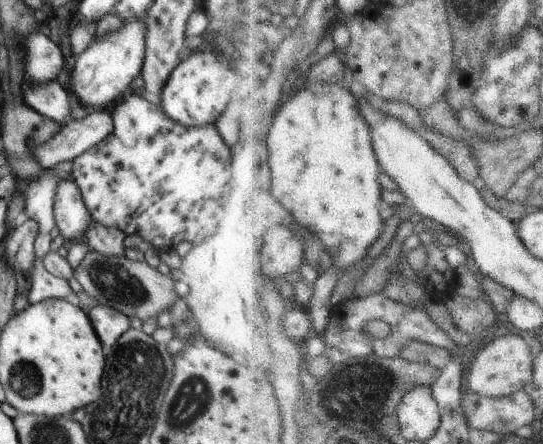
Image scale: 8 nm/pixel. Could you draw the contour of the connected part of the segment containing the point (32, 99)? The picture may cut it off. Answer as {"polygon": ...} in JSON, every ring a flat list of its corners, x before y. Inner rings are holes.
{"polygon":[[61,79,50,80,50,83,38,85,33,81,25,81,22,97,27,107,31,107,35,112,57,121,59,124,68,124,72,118,69,107,69,98,65,91]]}

